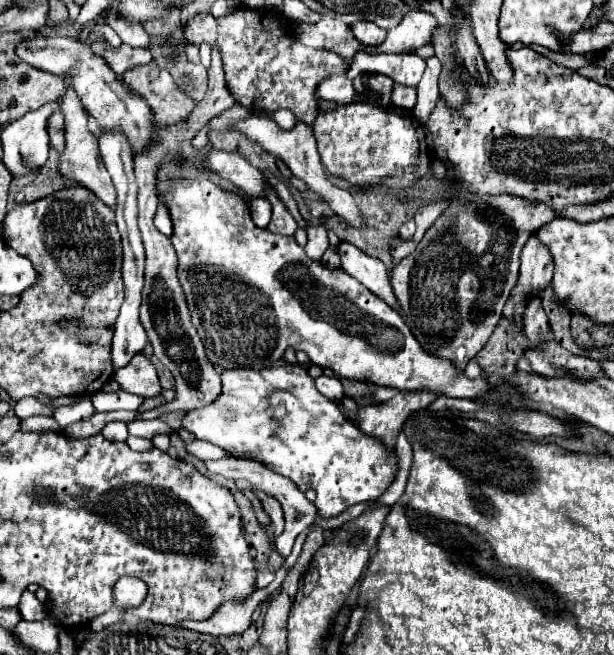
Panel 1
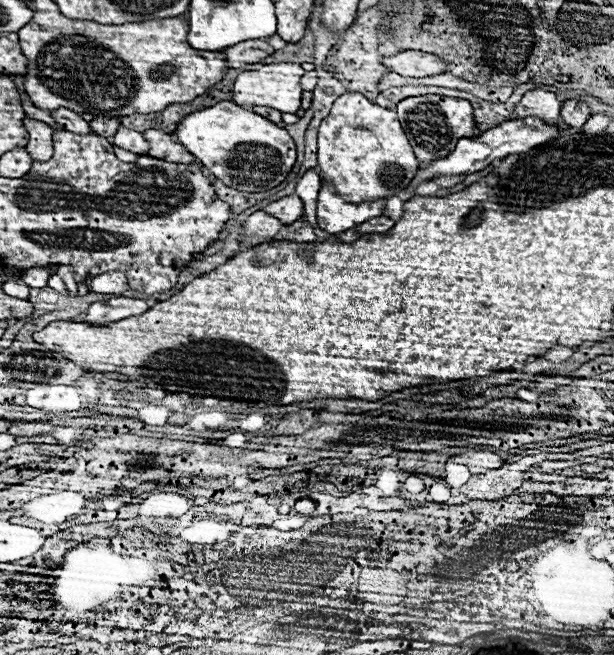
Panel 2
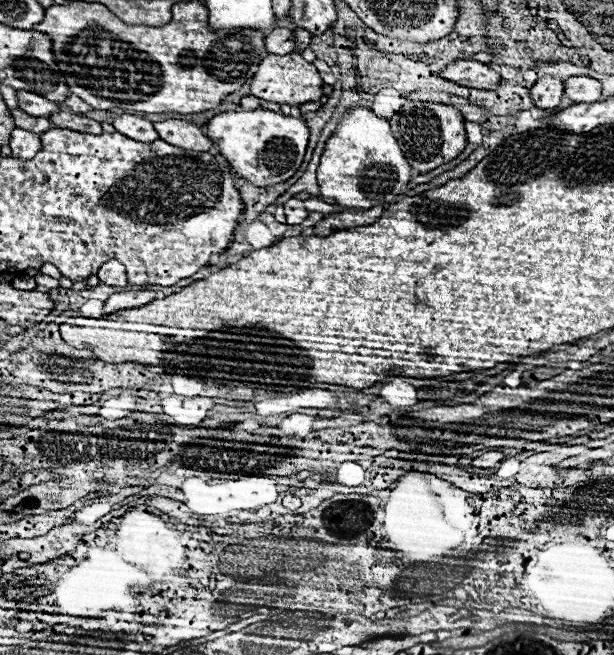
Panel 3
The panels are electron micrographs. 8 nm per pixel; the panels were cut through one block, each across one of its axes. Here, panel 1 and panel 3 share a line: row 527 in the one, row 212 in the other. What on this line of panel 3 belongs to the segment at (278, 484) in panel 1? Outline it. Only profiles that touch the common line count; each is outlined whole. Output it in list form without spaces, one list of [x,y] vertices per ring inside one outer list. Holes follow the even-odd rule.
[[[291,198],[283,205],[286,216],[286,223],[298,225],[307,217],[307,210],[303,207],[303,201]]]

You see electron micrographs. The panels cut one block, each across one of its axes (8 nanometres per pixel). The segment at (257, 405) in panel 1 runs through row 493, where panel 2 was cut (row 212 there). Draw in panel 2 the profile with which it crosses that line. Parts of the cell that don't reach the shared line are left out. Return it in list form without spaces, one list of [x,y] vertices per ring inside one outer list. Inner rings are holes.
[[[322,182],[316,200],[316,218],[318,226],[328,234],[340,234],[350,228],[356,228],[360,222],[378,218],[384,214],[388,198],[378,198],[372,202],[344,202],[336,188],[328,182]]]

